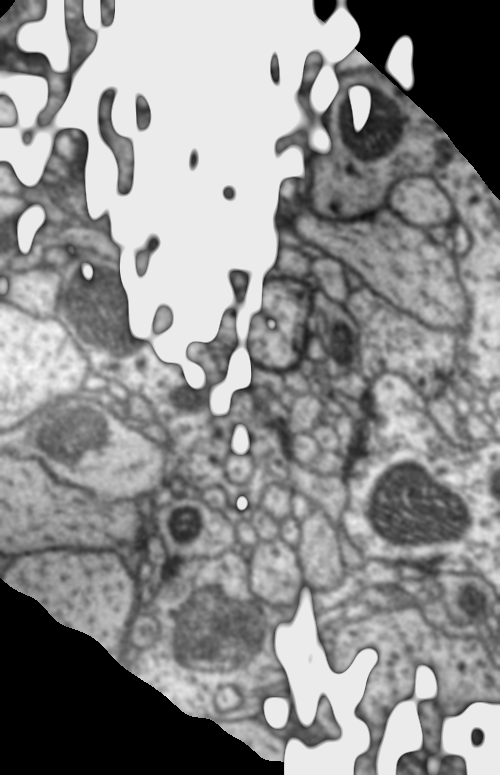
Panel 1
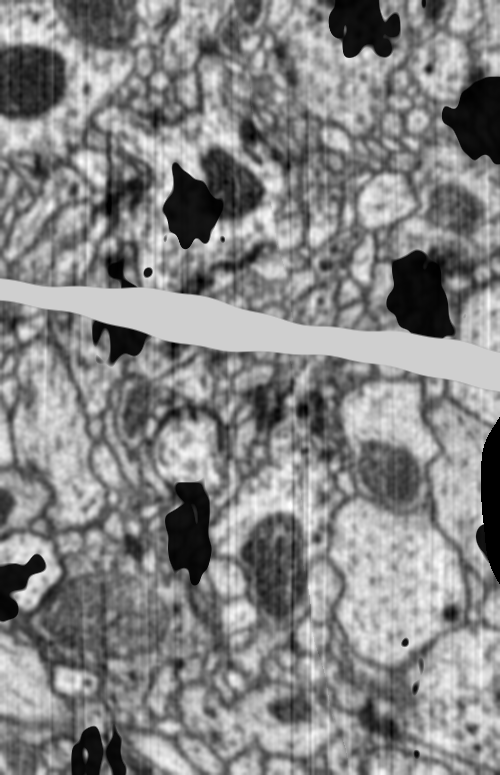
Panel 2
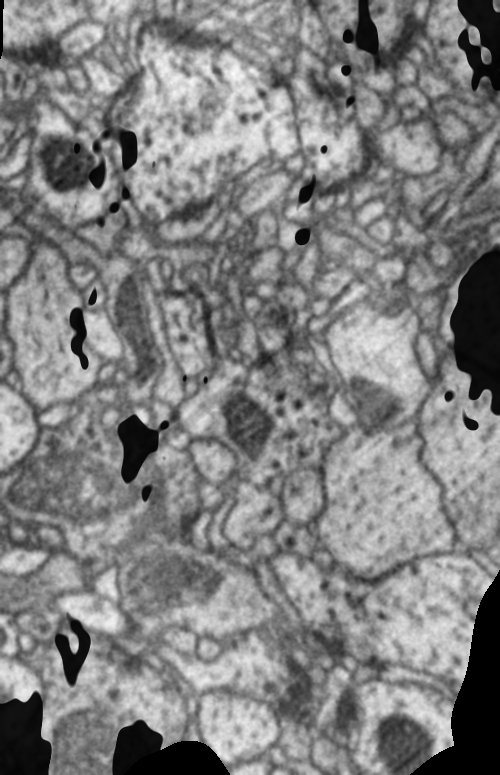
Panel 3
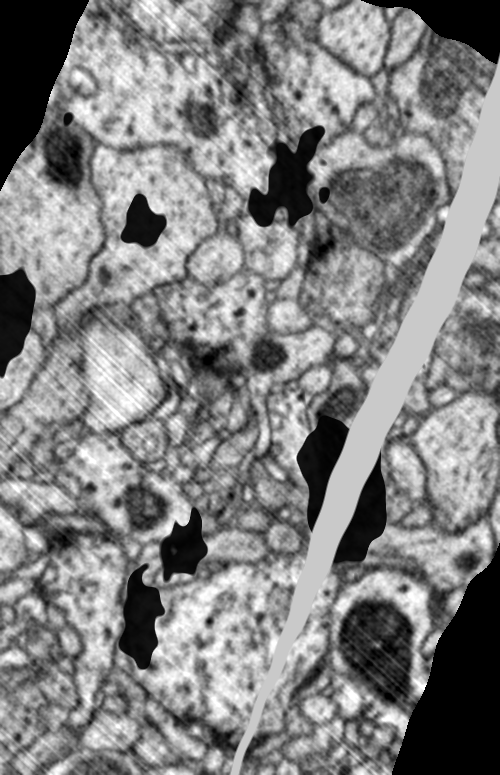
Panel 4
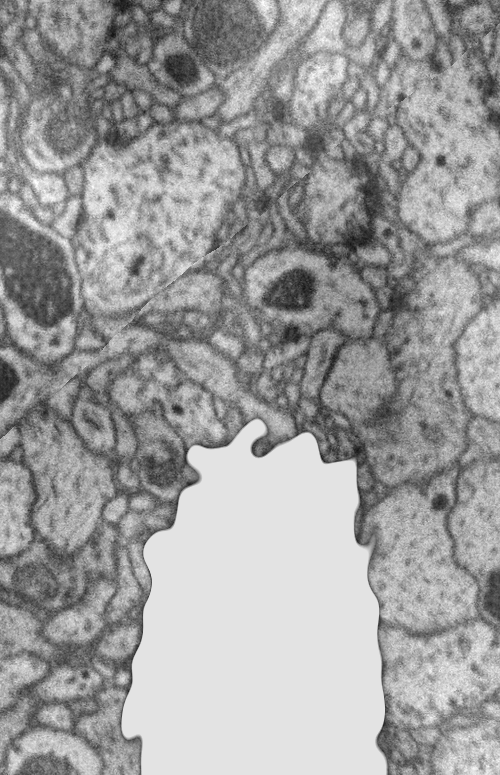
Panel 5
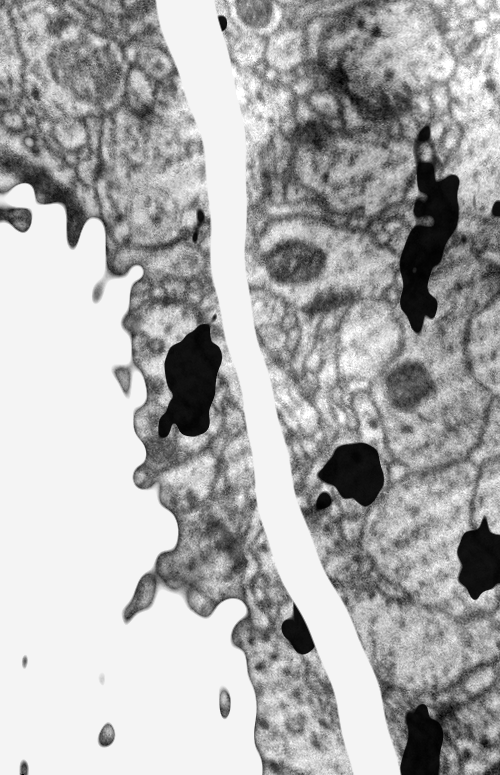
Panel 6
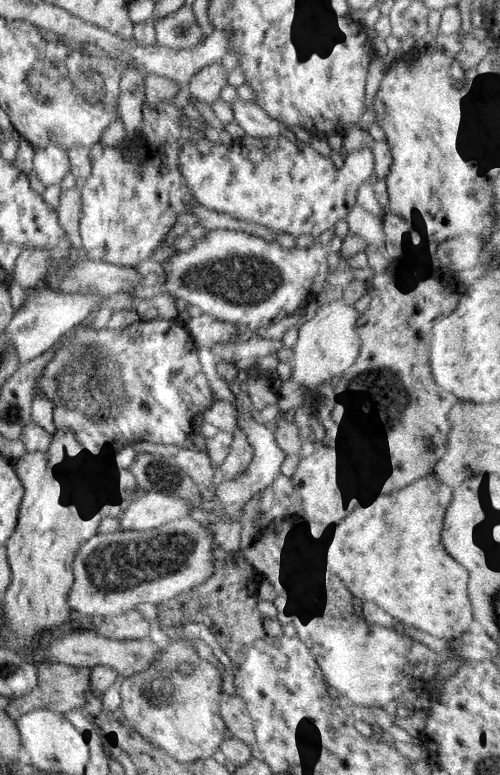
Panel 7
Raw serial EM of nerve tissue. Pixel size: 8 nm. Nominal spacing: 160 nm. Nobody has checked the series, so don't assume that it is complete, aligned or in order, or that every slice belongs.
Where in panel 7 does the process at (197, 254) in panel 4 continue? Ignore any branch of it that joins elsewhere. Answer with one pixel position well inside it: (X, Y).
(329, 488)

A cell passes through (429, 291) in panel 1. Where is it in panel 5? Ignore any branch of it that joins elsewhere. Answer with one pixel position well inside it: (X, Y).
(73, 483)

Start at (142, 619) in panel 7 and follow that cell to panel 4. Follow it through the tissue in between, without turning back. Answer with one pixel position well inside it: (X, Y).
(491, 254)

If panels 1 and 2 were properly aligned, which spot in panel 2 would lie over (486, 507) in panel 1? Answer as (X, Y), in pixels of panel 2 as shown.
(186, 125)

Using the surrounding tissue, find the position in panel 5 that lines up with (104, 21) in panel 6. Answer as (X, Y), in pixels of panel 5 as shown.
(78, 74)

